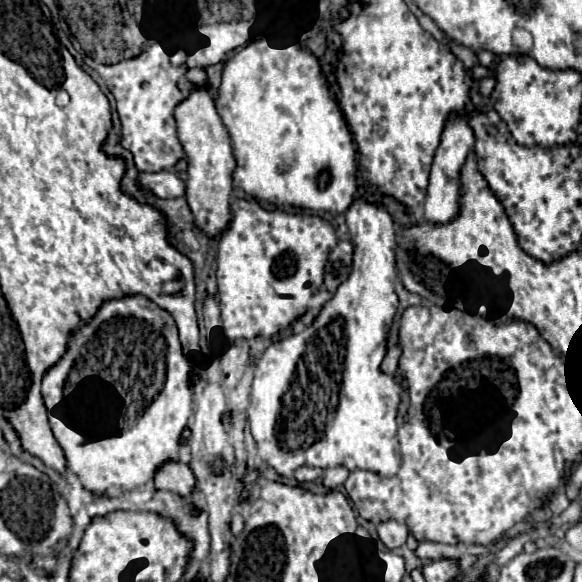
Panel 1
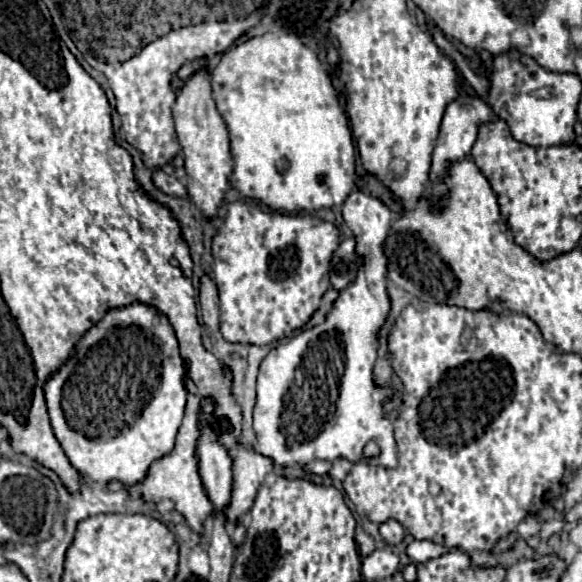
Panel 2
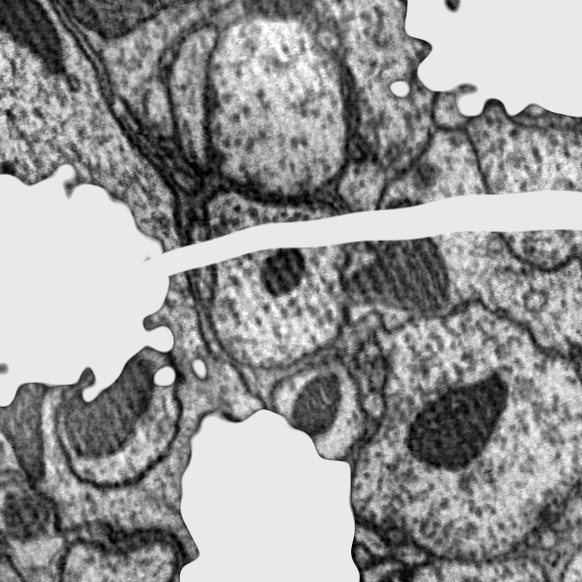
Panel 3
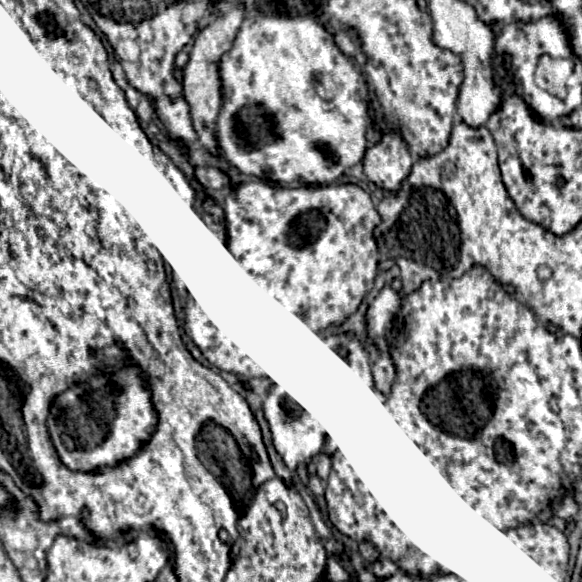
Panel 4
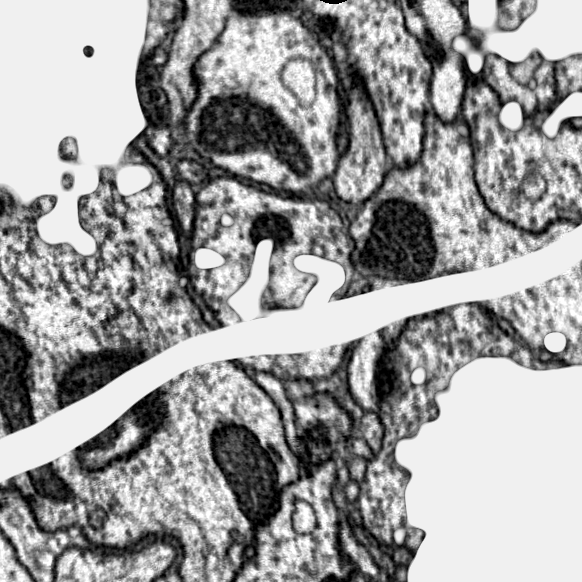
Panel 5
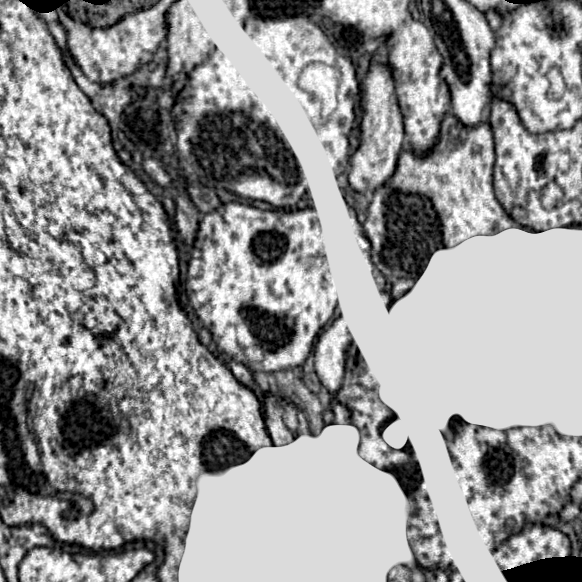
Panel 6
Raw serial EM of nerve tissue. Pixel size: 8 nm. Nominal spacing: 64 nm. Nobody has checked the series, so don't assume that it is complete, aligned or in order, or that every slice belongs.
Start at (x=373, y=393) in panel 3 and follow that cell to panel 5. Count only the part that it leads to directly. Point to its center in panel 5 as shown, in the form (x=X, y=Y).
(x=374, y=431)

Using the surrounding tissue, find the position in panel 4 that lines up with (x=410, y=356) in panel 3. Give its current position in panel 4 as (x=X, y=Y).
(x=426, y=318)

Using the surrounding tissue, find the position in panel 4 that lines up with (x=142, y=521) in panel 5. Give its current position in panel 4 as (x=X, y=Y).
(x=132, y=518)

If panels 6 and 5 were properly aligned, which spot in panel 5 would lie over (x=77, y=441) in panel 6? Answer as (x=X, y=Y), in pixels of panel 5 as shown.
(x=97, y=449)

